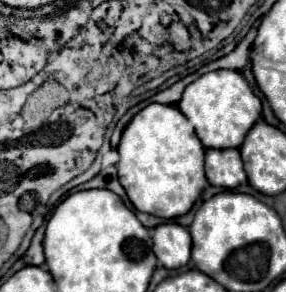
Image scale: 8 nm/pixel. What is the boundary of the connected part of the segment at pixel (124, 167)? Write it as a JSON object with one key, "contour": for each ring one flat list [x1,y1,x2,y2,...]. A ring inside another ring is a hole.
{"contour":[[149,104,143,108,125,128,117,150,121,156,117,164,119,182,139,212,165,220,179,218,191,210,207,184,207,180,203,182,205,148,189,120,175,106]]}

